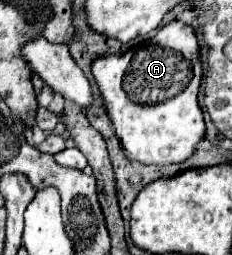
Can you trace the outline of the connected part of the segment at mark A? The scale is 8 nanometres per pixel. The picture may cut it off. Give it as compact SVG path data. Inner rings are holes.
M170 21L152 39L130 47L122 55L106 55L92 63L92 75L102 91L104 107L114 123L128 159L142 165L170 165L186 161L206 135L204 115L198 105L198 91L202 83L202 57L196 33L182 21Z

